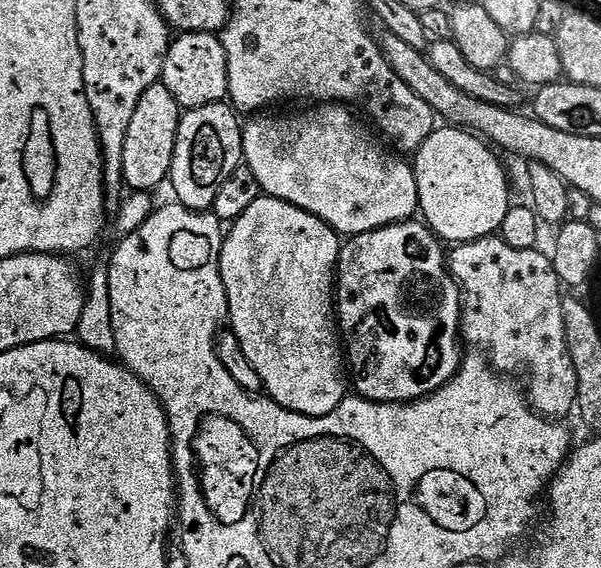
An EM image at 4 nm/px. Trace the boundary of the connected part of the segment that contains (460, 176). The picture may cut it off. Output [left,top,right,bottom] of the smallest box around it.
[414,126,512,245]

